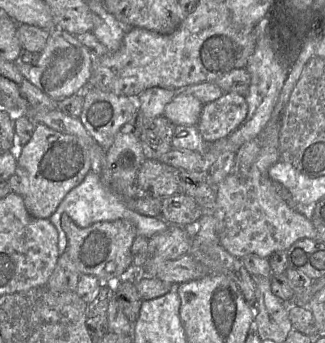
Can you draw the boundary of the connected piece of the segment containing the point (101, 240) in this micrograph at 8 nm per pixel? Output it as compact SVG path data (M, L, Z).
M63 214L61 225L68 239L66 251L80 275L93 275L104 285L114 285L123 279L135 277L131 247L136 236L136 228L132 222L119 219L97 222L81 228L68 215Z

